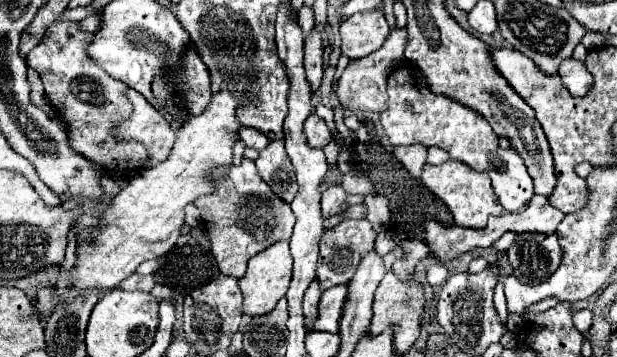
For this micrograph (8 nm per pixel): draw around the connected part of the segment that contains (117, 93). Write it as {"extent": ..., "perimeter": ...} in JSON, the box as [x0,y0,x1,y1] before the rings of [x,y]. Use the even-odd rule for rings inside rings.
{"extent":[26,22,148,170],"perimeter":[[[54,22],[52,28],[48,28],[48,36],[44,36],[43,41],[28,52],[26,64],[40,74],[52,106],[70,124],[72,148],[110,170],[142,168],[148,160],[146,148],[140,142],[120,142],[114,140],[114,134],[110,136],[108,128],[130,116],[132,106],[124,98],[126,86],[88,60],[86,46],[92,36],[94,34],[90,32],[80,32],[76,22]]]}

